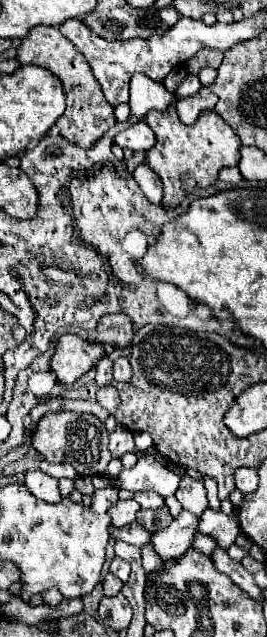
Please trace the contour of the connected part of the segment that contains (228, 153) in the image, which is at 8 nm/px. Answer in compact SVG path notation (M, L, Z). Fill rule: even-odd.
M175 105L165 111L149 111L145 115L145 123L153 129L157 143L147 151L147 165L161 177L163 181L163 205L175 207L181 199L199 187L209 187L217 179L221 167L237 165L239 157L239 137L237 133L213 111L201 111L195 123L185 125Z

